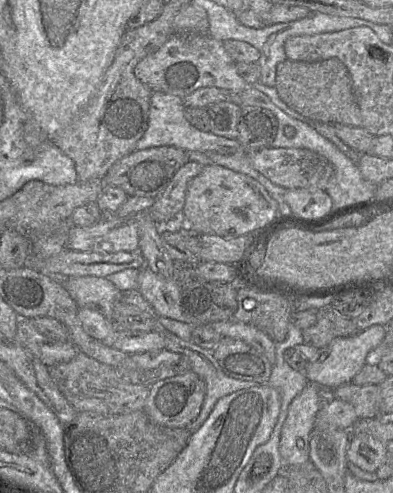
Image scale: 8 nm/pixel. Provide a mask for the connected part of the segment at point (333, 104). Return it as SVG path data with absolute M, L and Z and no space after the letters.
M287 58L277 66L274 87L282 101L309 120L352 127L362 126L361 112L353 93L350 73L337 58L315 62Z

